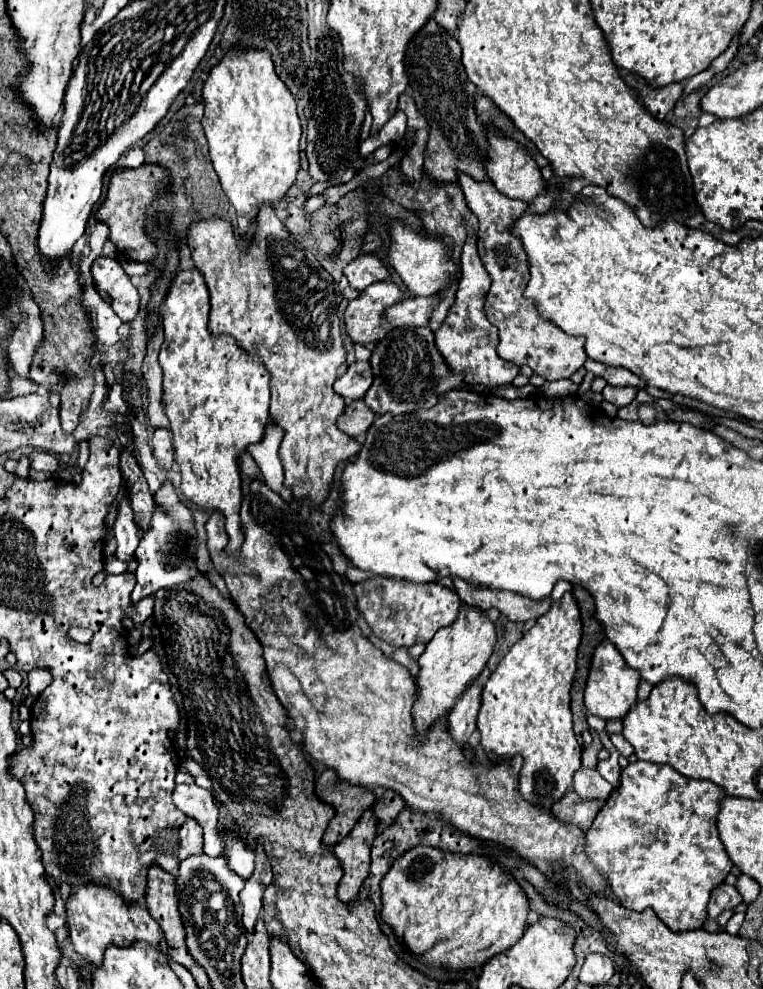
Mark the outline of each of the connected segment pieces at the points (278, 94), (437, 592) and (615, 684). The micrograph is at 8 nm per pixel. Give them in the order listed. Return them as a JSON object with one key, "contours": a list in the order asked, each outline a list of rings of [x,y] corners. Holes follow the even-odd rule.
{"contours":[[[[247,48],[229,50],[217,66],[211,68],[203,84],[203,130],[209,142],[209,156],[219,174],[221,186],[237,210],[237,228],[245,234],[257,216],[261,204],[273,204],[287,194],[299,170],[299,138],[301,122],[297,116],[297,102],[287,86],[275,74],[269,50]]],[[[369,578],[353,584],[357,610],[369,624],[371,632],[391,646],[427,644],[439,628],[451,626],[459,612],[459,596],[449,588],[431,582],[431,586],[415,586],[413,582],[399,582],[393,578]],[[389,608],[389,616],[381,618],[379,612]]],[[[603,640],[593,650],[593,656],[591,656],[591,668],[589,668],[587,686],[585,686],[585,708],[591,714],[601,716],[605,720],[623,718],[637,700],[637,684],[639,684],[639,680],[641,680],[639,672],[631,670],[623,662],[623,656],[619,654],[619,650],[615,650],[615,646],[611,646],[611,642]]]]}

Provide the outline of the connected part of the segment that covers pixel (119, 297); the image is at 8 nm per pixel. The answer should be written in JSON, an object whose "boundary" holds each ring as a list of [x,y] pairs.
{"boundary":[[[99,256],[91,264],[97,294],[109,302],[123,322],[131,322],[139,310],[139,294],[115,258]]]}

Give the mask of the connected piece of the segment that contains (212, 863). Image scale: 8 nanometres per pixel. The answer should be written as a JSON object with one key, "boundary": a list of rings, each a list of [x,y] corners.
{"boundary":[[[195,854],[185,858],[179,864],[179,876],[175,878],[177,884],[177,900],[179,912],[187,930],[187,912],[193,912],[193,894],[211,894],[211,890],[243,890],[245,882],[237,878],[227,866],[223,856],[207,856]]]}

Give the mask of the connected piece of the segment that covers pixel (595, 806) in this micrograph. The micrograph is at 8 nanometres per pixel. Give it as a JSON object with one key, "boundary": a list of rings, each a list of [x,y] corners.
{"boundary":[[[569,790],[567,796],[563,796],[555,806],[551,808],[551,814],[565,824],[573,824],[587,832],[595,820],[595,814],[603,808],[605,800],[581,800],[573,790]]]}

